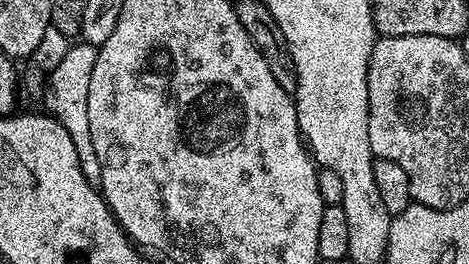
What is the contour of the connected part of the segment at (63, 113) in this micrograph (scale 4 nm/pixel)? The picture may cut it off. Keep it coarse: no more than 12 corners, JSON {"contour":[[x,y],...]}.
{"contour":[[70,46],[48,74],[50,116],[66,128],[87,180],[101,179],[88,126],[98,48]]}

